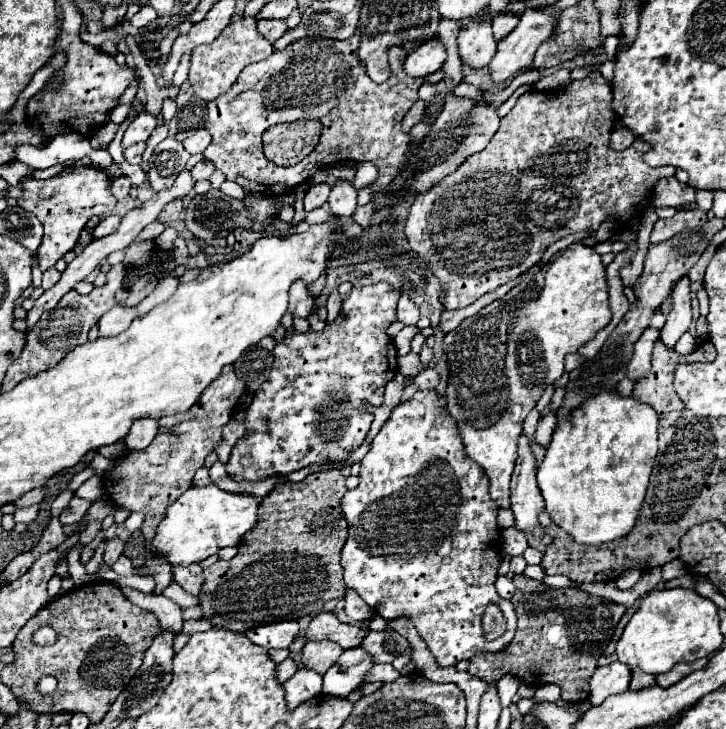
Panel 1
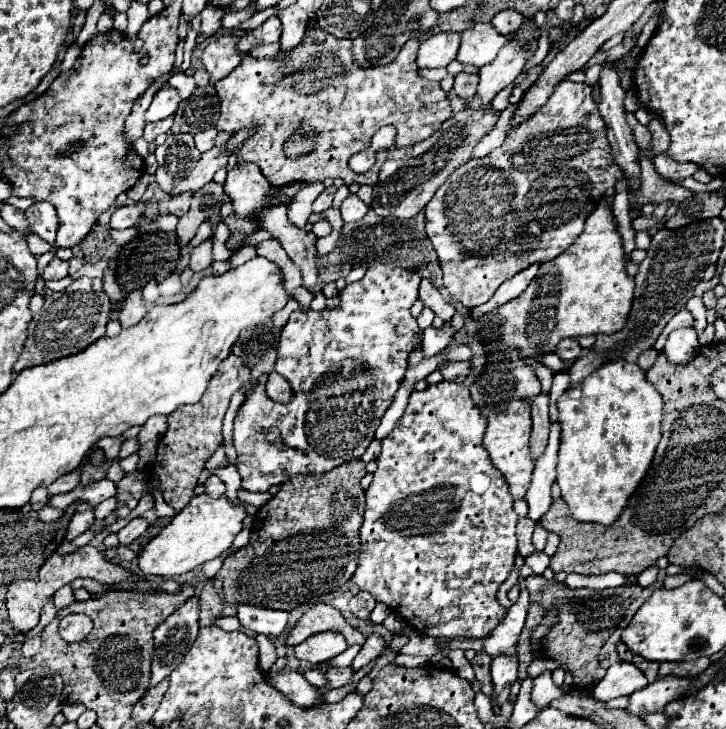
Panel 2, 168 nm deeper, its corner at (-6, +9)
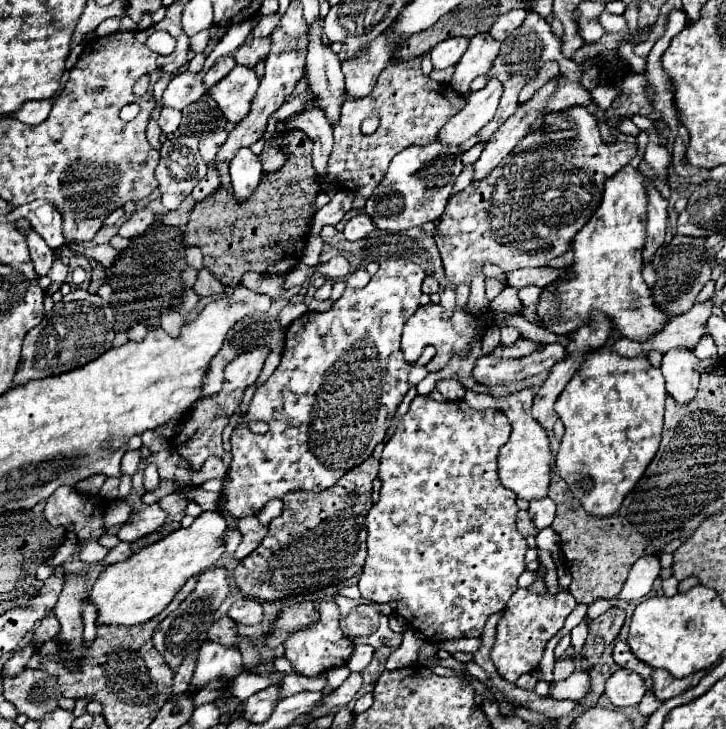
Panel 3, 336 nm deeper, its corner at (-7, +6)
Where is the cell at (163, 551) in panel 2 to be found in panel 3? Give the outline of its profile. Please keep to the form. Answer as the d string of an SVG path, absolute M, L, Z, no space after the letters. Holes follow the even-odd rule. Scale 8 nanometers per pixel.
M220 511L200 513L190 527L180 527L168 537L156 541L150 547L140 549L128 561L108 565L96 579L90 601L98 607L98 625L140 625L142 621L158 615L174 597L174 593L184 585L186 579L212 567L224 553L224 533L226 521Z

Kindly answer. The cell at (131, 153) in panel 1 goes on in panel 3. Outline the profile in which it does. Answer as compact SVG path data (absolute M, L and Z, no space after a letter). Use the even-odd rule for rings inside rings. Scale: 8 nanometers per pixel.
M162 109L160 119L158 119L158 125L160 125L160 129L162 129L164 135L170 135L170 133L174 133L174 131L178 129L178 125L180 125L180 115L182 115L180 111Z

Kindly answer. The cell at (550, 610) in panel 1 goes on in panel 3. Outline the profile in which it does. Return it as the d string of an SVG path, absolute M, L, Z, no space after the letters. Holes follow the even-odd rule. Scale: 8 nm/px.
M612 607L606 613L602 613L596 619L588 621L588 639L582 647L584 659L594 667L604 653L604 649L616 639L620 633L620 627L624 625L624 609Z

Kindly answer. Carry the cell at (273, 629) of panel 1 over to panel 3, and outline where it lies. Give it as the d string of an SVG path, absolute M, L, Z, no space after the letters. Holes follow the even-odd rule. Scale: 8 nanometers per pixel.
M244 597L244 599L238 599L238 601L230 607L228 615L230 615L236 623L250 625L250 627L260 625L260 623L264 621L264 617L266 617L262 603L260 603L260 601L246 599L246 597Z

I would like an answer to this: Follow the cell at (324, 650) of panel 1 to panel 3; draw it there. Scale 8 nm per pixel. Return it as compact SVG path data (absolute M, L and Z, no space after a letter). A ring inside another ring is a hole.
M322 601L316 605L316 609L320 611L320 621L312 625L312 629L306 629L304 633L294 633L292 637L288 637L288 645L284 645L286 659L292 663L294 671L302 675L316 675L320 671L344 665L354 649L352 641L338 627L338 619L340 619L338 605L334 601Z

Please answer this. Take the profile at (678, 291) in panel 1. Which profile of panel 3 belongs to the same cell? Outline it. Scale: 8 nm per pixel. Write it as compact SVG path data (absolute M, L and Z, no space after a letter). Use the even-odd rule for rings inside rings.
M676 347L664 353L660 371L666 379L666 391L680 403L688 403L698 389L698 377L702 373L700 359L692 349Z

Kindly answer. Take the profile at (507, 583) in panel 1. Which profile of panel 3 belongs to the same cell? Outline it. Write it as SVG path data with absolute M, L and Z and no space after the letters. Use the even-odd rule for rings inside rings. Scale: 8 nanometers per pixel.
M516 589L504 609L502 621L498 623L496 643L490 653L500 677L514 683L520 675L536 671L546 643L558 629L562 629L564 619L570 615L574 605L576 599L568 589L558 589L556 595L532 595L528 589Z

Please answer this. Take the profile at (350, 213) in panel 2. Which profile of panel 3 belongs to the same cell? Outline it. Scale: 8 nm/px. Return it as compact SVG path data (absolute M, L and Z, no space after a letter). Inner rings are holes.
M358 213L358 215L354 215L354 217L346 223L344 235L346 235L348 241L356 241L356 239L366 237L372 229L374 229L372 219L370 219L366 213Z

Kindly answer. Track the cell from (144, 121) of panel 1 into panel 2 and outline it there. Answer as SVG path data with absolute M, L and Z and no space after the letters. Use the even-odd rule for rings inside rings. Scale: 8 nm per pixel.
M171 86L161 88L155 94L155 98L153 98L153 102L151 102L151 106L149 106L147 114L145 114L147 122L157 122L157 120L163 120L163 118L175 114L179 102L181 102L181 96L179 96L179 92L175 88L171 88Z

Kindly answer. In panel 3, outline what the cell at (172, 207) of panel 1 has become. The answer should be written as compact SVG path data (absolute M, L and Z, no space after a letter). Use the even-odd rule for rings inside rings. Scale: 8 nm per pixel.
M186 197L176 211L168 211L168 213L162 215L162 223L172 225L172 227L182 227L182 225L186 225L194 203L196 203L196 201L192 201L192 197Z

